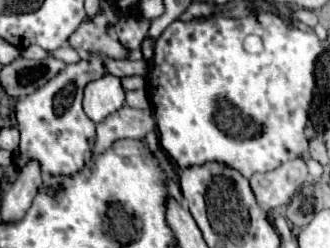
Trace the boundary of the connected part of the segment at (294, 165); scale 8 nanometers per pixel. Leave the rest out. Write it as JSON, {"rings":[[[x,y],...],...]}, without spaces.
{"rings":[[[295,158],[271,172],[251,176],[251,188],[257,196],[259,206],[273,210],[277,206],[289,204],[291,196],[299,192],[305,180],[307,180],[307,164],[303,158]]]}

